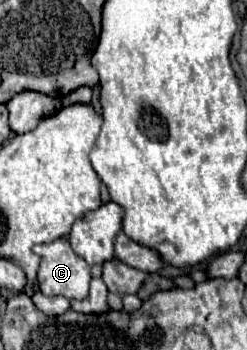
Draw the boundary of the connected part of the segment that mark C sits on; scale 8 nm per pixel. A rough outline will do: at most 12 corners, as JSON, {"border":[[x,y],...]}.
{"border":[[67,237],[39,249],[39,289],[85,299],[89,265]]}

